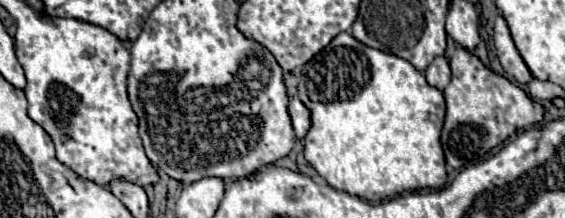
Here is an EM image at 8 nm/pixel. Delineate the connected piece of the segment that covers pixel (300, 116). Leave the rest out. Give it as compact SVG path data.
M289 86L289 114L293 120L293 128L295 128L295 138L303 140L305 134L309 132L311 118L309 118L309 108L297 98L295 86Z

